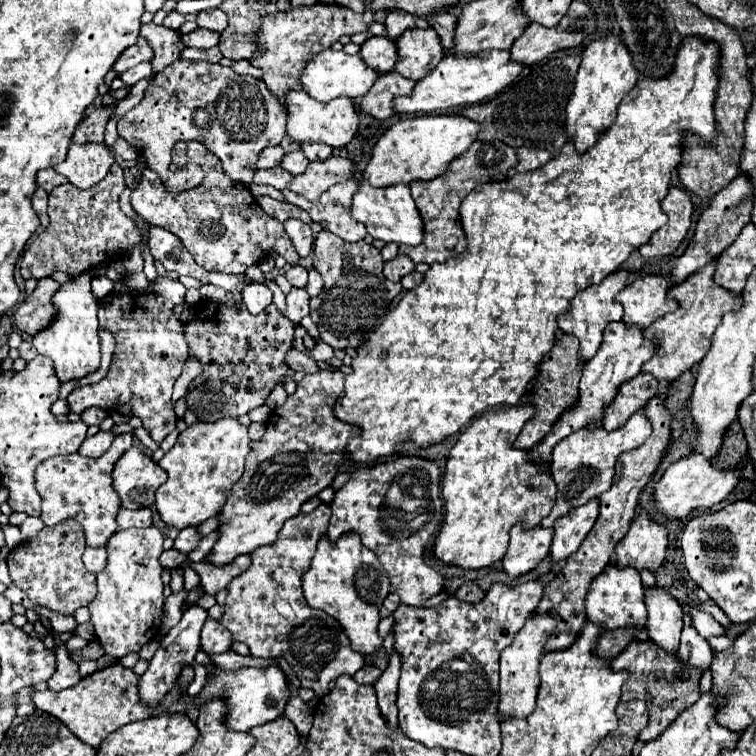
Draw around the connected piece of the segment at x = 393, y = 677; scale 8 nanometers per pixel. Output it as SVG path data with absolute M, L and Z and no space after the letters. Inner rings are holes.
M393 653L389 667L383 671L381 679L375 683L379 711L385 717L391 731L397 729L397 705L395 705L397 697L395 695L397 695L397 683L399 683L399 667L401 667L401 659L397 659L397 653Z

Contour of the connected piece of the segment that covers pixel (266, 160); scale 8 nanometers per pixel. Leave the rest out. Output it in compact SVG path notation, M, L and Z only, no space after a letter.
M275 145L275 147L267 147L265 151L261 151L261 155L259 155L259 161L257 161L257 169L271 169L271 167L275 167L275 165L279 165L281 163L281 159L283 159L283 149L281 149L281 145Z

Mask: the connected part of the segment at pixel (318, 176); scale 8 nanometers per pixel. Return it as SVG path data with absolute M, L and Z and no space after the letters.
M329 157L325 161L309 163L307 171L297 175L289 189L297 195L303 195L305 199L317 201L319 195L327 191L331 185L347 181L353 175L355 175L355 163L351 159Z

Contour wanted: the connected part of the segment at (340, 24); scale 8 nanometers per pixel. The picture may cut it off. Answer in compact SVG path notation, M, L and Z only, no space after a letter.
M317 3L313 7L293 7L287 13L275 13L263 17L259 43L263 45L263 51L257 59L253 59L253 65L263 71L263 81L269 87L273 95L277 95L281 107L285 109L285 95L287 91L301 89L301 67L317 53L329 49L335 41L339 41L341 35L353 35L359 31L367 31L367 27L373 23L373 11L367 13L353 13L347 7L341 5L323 5Z

